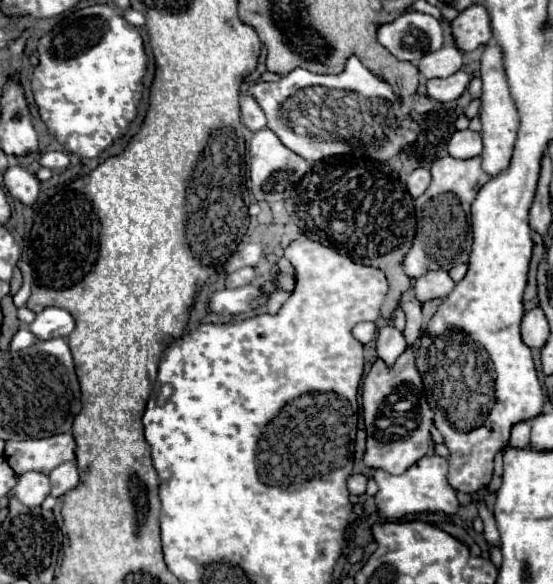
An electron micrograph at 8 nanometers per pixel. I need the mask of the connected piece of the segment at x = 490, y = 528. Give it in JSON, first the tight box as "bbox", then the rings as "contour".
{"bbox":[478,501,500,545],"contour":[[[478,501],[478,511],[480,511],[480,519],[484,521],[484,539],[488,543],[492,543],[492,545],[500,545],[500,537],[498,537],[494,515],[488,511],[484,501]]]}

